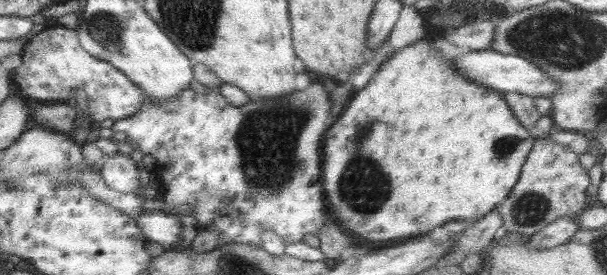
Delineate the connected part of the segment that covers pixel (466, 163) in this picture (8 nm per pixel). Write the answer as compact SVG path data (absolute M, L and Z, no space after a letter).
M424 37L409 44L412 48L402 48L392 55L390 60L386 60L374 76L370 78L368 84L351 93L344 108L334 121L324 132L322 138L322 158L320 158L320 176L322 183L323 198L325 201L325 211L333 220L337 221L340 228L355 236L355 244L358 246L374 246L374 244L394 245L407 239L420 236L442 226L452 220L476 220L490 212L499 202L505 199L519 175L521 164L525 161L533 145L533 137L529 132L514 118L512 111L506 106L506 101L502 99L500 93L490 91L488 88L477 86L469 82L460 74L456 74L456 69L450 60L439 58L433 50L436 37L424 40Z

